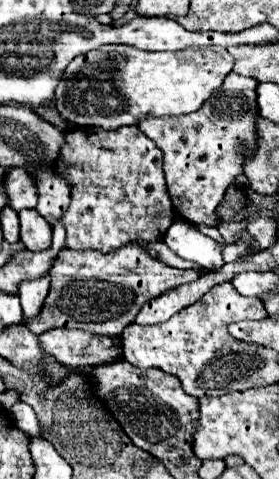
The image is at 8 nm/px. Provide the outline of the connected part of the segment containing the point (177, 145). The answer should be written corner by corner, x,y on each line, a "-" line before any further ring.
227,74
223,86
207,102
187,116
145,118
139,122
141,132
163,152
163,172
167,192
177,216
191,224
219,226
215,208
223,200
227,186
243,174
245,160
257,150
257,114
255,102
259,82
255,78

